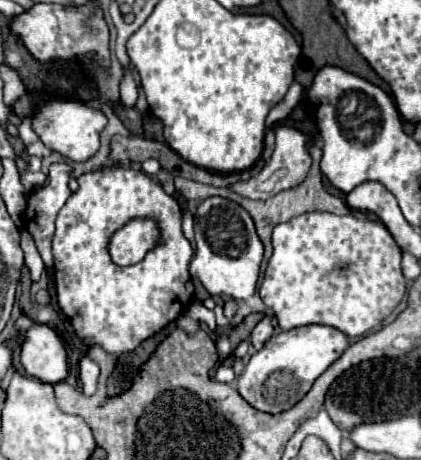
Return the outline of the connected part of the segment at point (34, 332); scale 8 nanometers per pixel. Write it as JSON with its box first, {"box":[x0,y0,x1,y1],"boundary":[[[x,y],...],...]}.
{"box":[17,316,67,384],"boundary":[[[27,316],[17,320],[17,330],[25,332],[21,364],[29,376],[41,382],[57,384],[67,378],[67,350],[59,334],[45,324],[35,324]]]}

